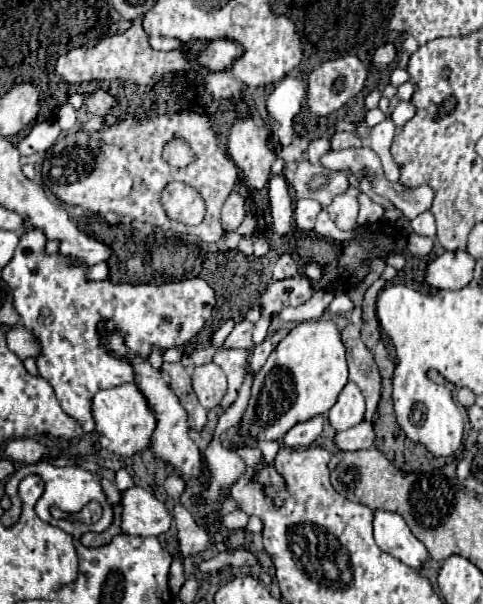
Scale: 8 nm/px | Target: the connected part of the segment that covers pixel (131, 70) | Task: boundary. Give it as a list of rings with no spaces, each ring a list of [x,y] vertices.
[[[139,21],[133,23],[131,29],[123,33],[101,39],[93,49],[91,47],[71,49],[69,53],[61,55],[55,65],[57,73],[69,83],[83,83],[91,79],[131,79],[137,85],[145,85],[149,89],[155,83],[155,75],[165,75],[165,83],[169,83],[171,75],[175,75],[177,71],[187,71],[191,67],[193,63],[189,63],[179,49],[167,51],[167,53],[151,49],[147,41],[147,33],[143,31]]]

